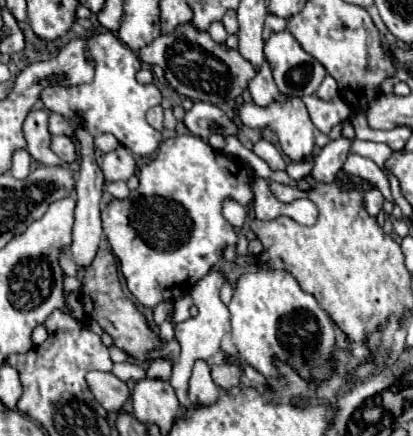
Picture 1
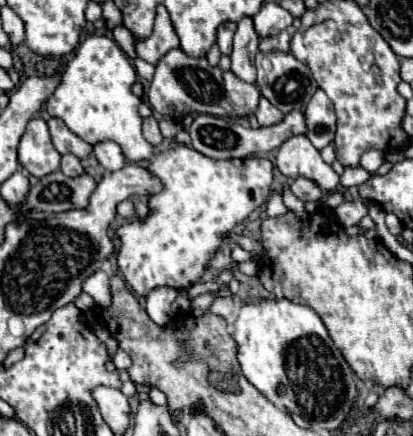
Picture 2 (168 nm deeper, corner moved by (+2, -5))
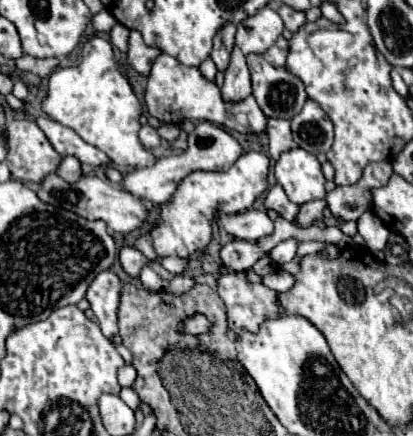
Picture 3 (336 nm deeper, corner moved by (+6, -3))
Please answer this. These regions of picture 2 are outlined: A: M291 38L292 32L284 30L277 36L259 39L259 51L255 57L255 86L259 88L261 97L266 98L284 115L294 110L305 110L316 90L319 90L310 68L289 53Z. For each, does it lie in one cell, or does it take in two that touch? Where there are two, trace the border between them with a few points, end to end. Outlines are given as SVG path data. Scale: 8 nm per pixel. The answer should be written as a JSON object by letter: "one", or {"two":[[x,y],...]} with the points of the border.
{"A":{"two":[[259,51],[265,53],[288,53]]}}

